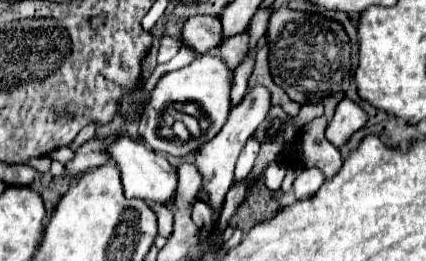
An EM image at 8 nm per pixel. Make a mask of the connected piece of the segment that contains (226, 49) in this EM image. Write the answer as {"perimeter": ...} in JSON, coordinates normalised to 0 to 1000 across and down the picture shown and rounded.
{"perimeter":[[[577,123],[554,130],[545,146],[531,146],[516,169],[516,215],[535,245],[540,268],[549,268],[568,238],[577,199],[582,199],[582,130]]]}

